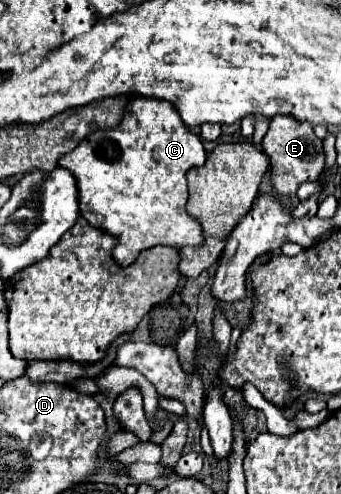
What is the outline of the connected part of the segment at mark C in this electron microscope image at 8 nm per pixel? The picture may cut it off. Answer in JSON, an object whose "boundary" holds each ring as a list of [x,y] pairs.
{"boundary":[[[130,95],[122,123],[82,139],[76,149],[58,159],[58,167],[70,169],[76,179],[80,215],[118,239],[112,257],[120,267],[128,267],[140,251],[156,245],[180,249],[202,243],[200,223],[186,213],[186,171],[204,161],[200,137],[182,123],[168,101]]]}

